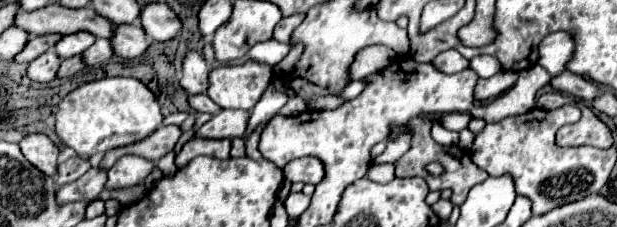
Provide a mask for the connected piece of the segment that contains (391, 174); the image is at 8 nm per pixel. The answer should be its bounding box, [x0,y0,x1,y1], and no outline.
[367,162,395,184]

